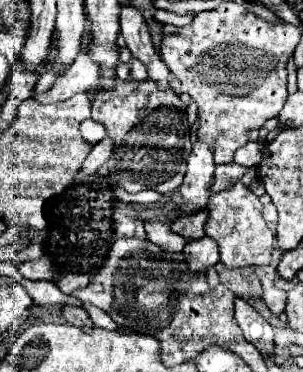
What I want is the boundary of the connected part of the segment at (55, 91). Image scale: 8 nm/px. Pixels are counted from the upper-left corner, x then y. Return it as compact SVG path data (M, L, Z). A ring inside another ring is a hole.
M80 53L78 59L74 61L74 65L70 67L70 71L66 75L62 75L60 79L56 79L54 85L50 87L50 91L34 95L32 99L40 101L44 105L70 99L72 95L96 85L96 81L100 81L98 73L100 73L100 67L90 59L90 55Z

